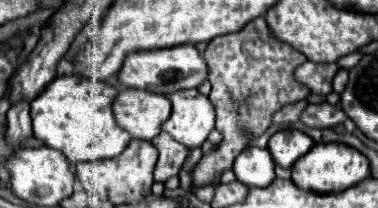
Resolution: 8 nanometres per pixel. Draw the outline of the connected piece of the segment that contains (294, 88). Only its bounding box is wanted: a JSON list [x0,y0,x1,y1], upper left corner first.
[192,17,310,189]

